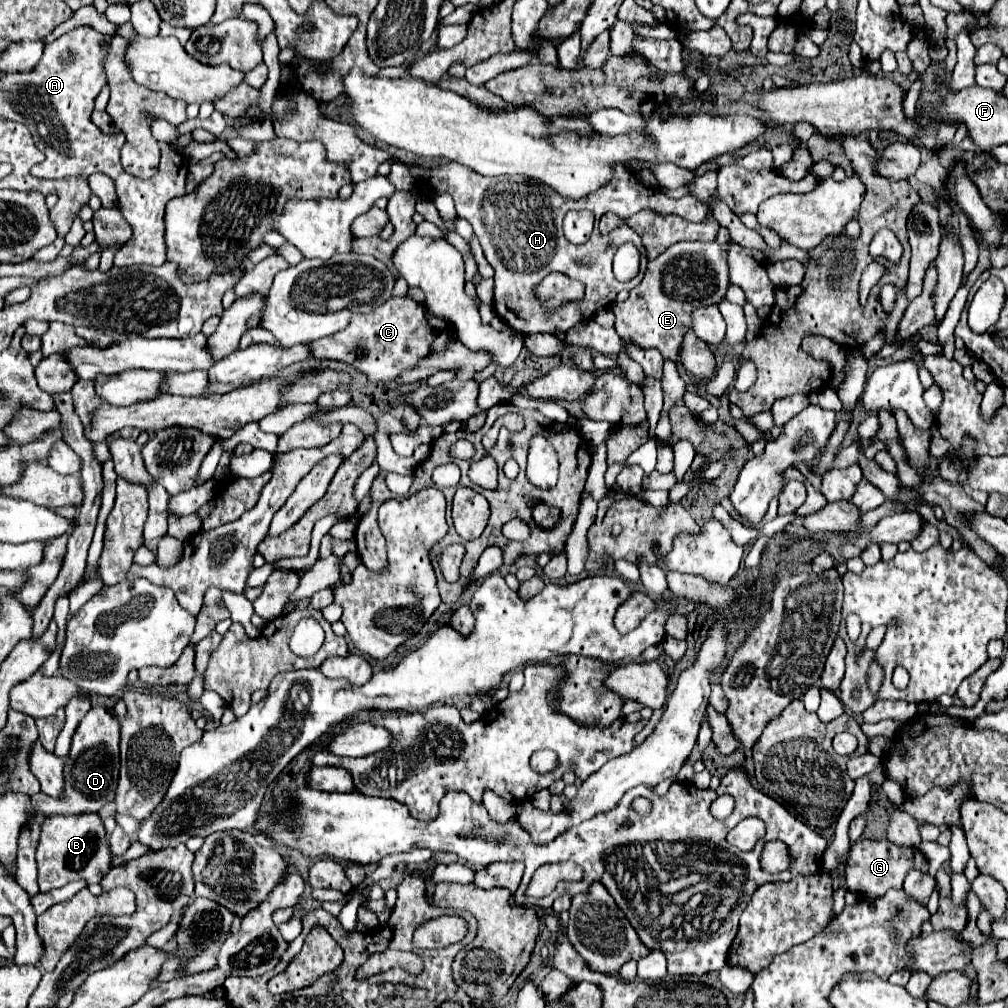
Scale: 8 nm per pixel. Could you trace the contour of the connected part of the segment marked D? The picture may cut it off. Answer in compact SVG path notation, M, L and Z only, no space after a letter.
M92 707L72 737L72 749L64 763L64 791L60 797L32 797L38 813L100 811L114 799L120 775L120 731L118 719L104 707Z

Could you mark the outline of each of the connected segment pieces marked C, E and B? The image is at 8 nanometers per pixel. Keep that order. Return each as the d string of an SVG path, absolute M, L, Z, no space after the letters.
M410 295L392 297L382 307L376 307L370 315L354 315L350 327L310 343L312 357L344 361L366 373L370 381L394 381L404 371L414 369L422 359L436 353L444 353L456 341L454 325L436 317L424 303Z
M680 241L650 261L642 283L630 291L630 297L624 303L612 305L618 335L632 341L640 349L656 347L666 359L678 361L682 337L692 327L690 311L694 311L694 307L724 299L728 287L726 249L726 245L720 247L718 243Z
M93 812L78 815L44 815L42 835L36 849L36 861L38 883L42 893L48 893L50 889L60 889L70 881L86 881L88 885L100 883L102 877L112 869L110 843L100 815Z

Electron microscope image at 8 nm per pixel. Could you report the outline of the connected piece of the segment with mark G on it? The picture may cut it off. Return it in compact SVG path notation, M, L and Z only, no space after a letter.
M860 839L850 849L850 857L846 863L846 885L850 891L864 891L866 897L874 899L878 895L884 895L890 887L902 887L902 881L910 869L928 871L928 861L918 849L900 847L888 839Z

